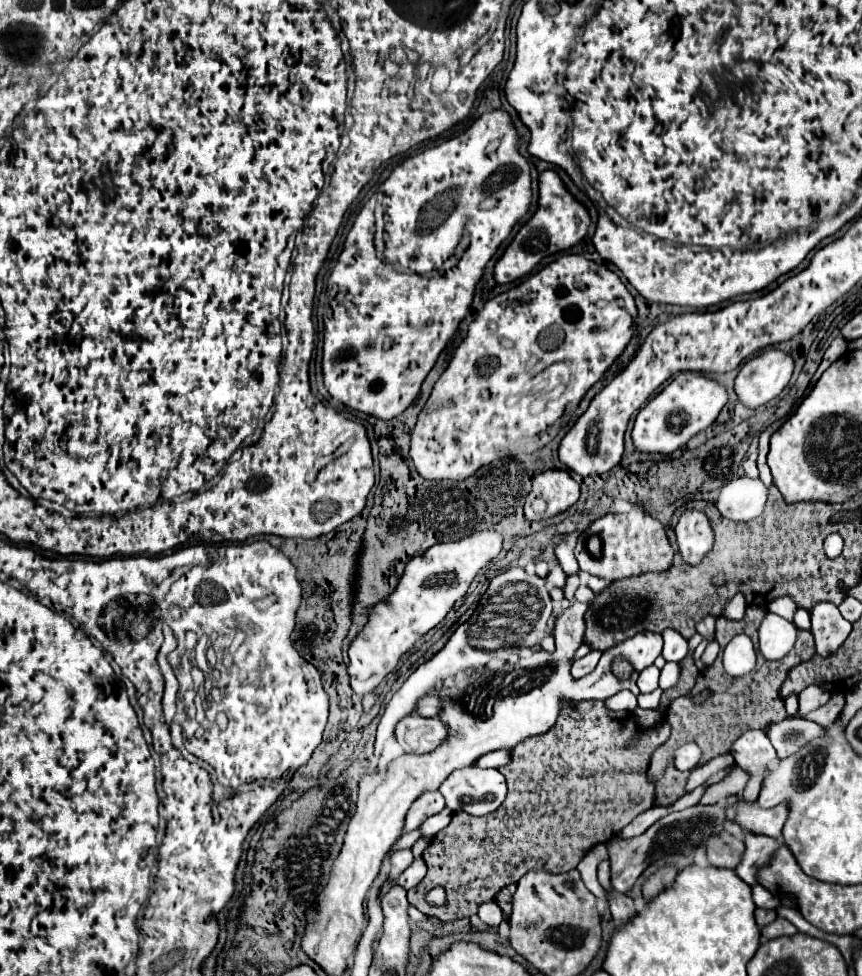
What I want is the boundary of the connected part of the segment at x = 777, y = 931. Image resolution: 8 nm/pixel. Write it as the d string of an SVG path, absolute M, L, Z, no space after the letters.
M776 918L772 924L760 928L760 934L762 934L762 938L766 938L766 940L780 938L780 936L794 936L796 932L798 932L796 926L792 926L792 924L790 924L788 920L784 920L784 918Z

